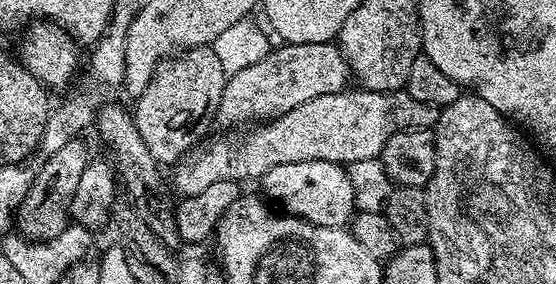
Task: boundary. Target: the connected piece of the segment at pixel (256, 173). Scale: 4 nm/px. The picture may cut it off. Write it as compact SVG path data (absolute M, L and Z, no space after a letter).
M360 87L354 90L354 93L342 91L307 99L295 111L250 128L246 138L213 142L190 165L181 163L172 170L172 188L174 185L181 197L199 195L199 191L216 181L245 183L248 177L259 179L271 167L279 167L279 163L330 161L347 167L359 159L380 158L391 135L408 129L432 130L436 126L438 106L419 103L419 99L411 99L407 92L380 93Z

